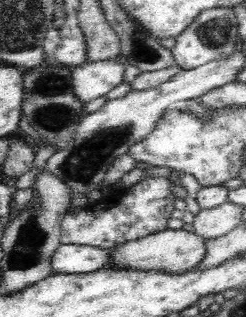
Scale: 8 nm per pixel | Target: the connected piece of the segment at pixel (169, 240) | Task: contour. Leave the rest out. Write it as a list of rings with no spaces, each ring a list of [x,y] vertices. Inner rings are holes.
[[[165,229],[154,233],[154,235],[147,235],[142,239],[134,241],[127,241],[122,245],[114,247],[114,258],[116,258],[116,267],[112,269],[161,269],[161,271],[180,273],[180,271],[188,271],[196,268],[208,253],[208,246],[206,246],[207,239],[200,236],[193,231],[186,229]]]

